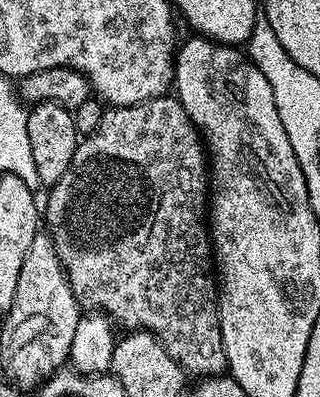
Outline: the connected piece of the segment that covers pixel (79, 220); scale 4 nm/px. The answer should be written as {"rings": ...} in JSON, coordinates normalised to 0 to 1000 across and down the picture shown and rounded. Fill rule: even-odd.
{"rings":[[[513,242],[503,247],[469,247],[450,257],[431,257],[413,267],[350,267],[325,275],[316,292],[316,312],[303,312],[303,332],[269,340],[250,355],[247,368],[228,383],[228,403],[216,413],[216,426],[203,431],[203,443],[191,443],[191,453],[178,453],[172,469],[156,471],[144,481],[147,519],[141,509],[141,579],[153,592],[178,655],[209,685],[209,703],[228,725],[228,746],[247,761],[250,773],[272,786],[306,786],[331,791],[347,804],[363,824],[381,826],[388,834],[406,836],[413,831],[466,831],[481,841],[484,854],[506,866],[516,887],[528,887],[528,897],[541,897],[541,907],[553,912],[569,927],[575,945],[597,947],[613,942],[613,955],[631,957],[641,952],[666,952],[694,945],[709,932],[709,899],[703,897],[703,877],[691,856],[691,816],[684,814],[684,753],[678,748],[678,700],[666,688],[666,622],[653,597],[653,398],[641,385],[641,360],[622,345],[622,325],[603,312],[603,302],[591,302],[591,292],[578,282],[572,264],[559,259],[556,247],[544,242]]]}

